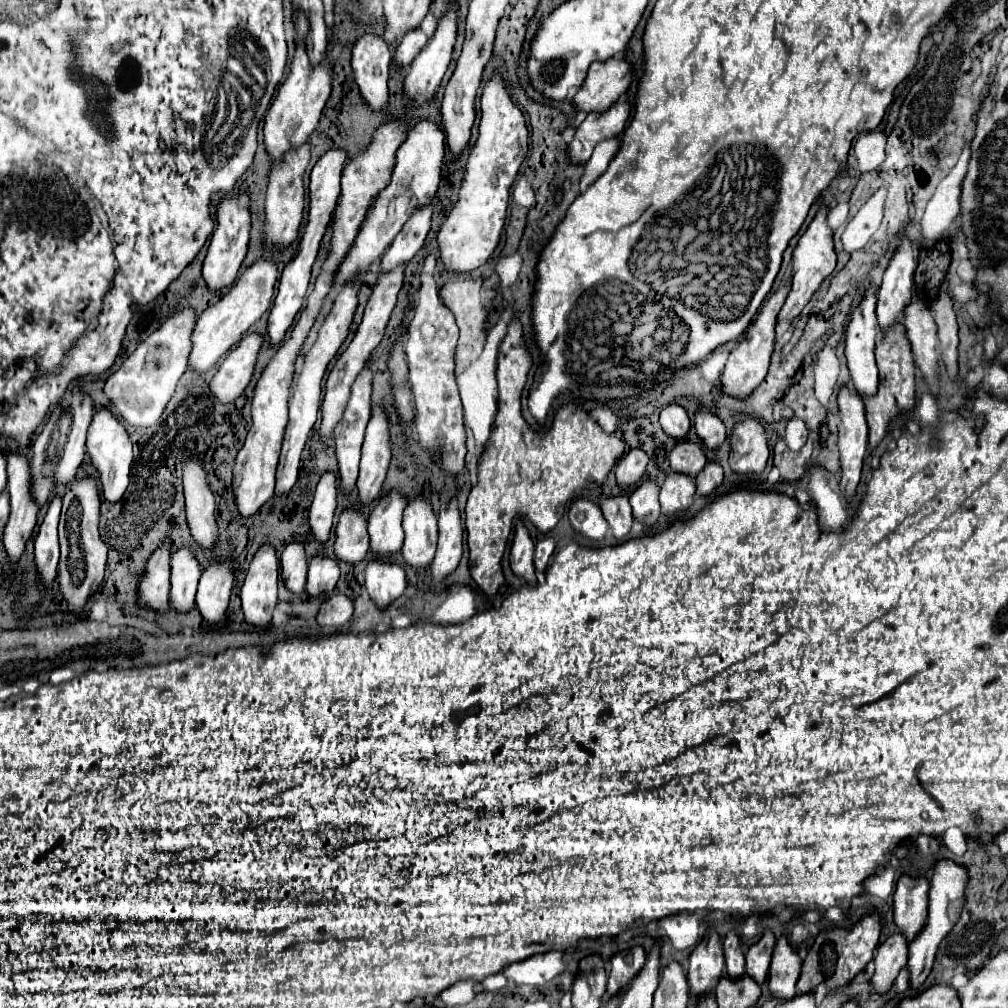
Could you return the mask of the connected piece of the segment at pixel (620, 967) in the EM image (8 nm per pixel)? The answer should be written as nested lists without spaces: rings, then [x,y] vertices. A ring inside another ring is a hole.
[[[633,948],[631,952],[623,952],[611,958],[611,972],[607,982],[607,998],[623,994],[623,990],[631,984],[631,980],[641,972],[645,964],[643,948]]]

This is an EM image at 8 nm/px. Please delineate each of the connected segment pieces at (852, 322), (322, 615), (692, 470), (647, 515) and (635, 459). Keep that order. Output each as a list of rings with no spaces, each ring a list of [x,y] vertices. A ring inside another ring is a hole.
[[[869,286],[859,306],[851,312],[845,332],[845,356],[853,384],[861,396],[877,392],[879,376],[875,366],[875,338],[877,338],[877,316],[875,316],[875,286]]]
[[[333,594],[323,602],[317,614],[317,622],[323,626],[341,626],[351,618],[351,614],[353,614],[353,598],[345,594]]]
[[[691,440],[677,442],[675,448],[671,450],[669,458],[671,458],[671,468],[675,472],[683,472],[689,476],[697,476],[701,466],[705,466],[705,462],[707,462],[703,446],[699,442],[691,442]]]
[[[643,480],[629,496],[631,506],[633,506],[633,516],[635,520],[653,526],[659,518],[659,486],[653,480]]]
[[[633,448],[627,454],[621,456],[621,460],[615,464],[615,476],[619,486],[629,488],[637,482],[641,482],[641,476],[647,466],[647,454],[641,448]]]

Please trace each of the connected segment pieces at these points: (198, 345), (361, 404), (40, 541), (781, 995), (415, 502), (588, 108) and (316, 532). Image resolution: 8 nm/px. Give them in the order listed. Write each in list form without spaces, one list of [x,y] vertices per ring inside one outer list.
[[[271,258],[255,260],[237,280],[235,284],[219,298],[217,304],[209,306],[197,322],[197,328],[193,332],[193,350],[189,358],[189,366],[197,374],[203,374],[215,366],[215,362],[225,356],[243,336],[243,332],[249,330],[253,322],[257,322],[271,306],[271,298],[275,292],[277,282],[277,262]]]
[[[369,362],[365,364],[365,368],[361,370],[361,374],[355,378],[353,386],[351,386],[351,396],[349,402],[345,406],[343,418],[341,422],[335,426],[335,448],[337,448],[337,460],[339,460],[339,478],[341,478],[341,486],[345,492],[353,492],[355,488],[355,480],[357,480],[357,472],[359,472],[359,458],[361,458],[361,444],[363,444],[363,436],[365,436],[365,426],[371,418],[371,386],[373,382],[373,374],[369,368]]]
[[[55,494],[49,502],[47,514],[41,522],[39,534],[35,538],[35,564],[39,570],[39,578],[45,588],[51,588],[57,576],[57,560],[59,560],[59,542],[57,542],[57,524],[61,514],[61,494]]]
[[[783,936],[775,944],[771,970],[769,970],[769,994],[775,1000],[791,1000],[797,994],[797,978],[801,972],[801,958],[795,946]]]
[[[417,494],[403,514],[403,558],[413,568],[427,568],[433,562],[437,548],[437,516],[431,502]]]
[[[625,58],[593,62],[585,84],[575,94],[575,108],[585,112],[605,112],[627,92],[631,80],[631,64]]]
[[[325,472],[317,484],[317,492],[309,510],[311,532],[319,542],[327,542],[337,508],[337,474]]]

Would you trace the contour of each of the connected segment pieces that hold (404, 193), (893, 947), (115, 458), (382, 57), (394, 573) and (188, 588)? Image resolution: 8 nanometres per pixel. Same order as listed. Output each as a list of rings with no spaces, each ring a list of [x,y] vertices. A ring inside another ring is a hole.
[[[431,120],[417,122],[415,128],[407,134],[405,142],[397,150],[397,164],[393,168],[391,182],[385,190],[381,190],[377,194],[377,198],[373,202],[373,208],[369,210],[369,216],[367,216],[365,224],[361,226],[353,248],[349,250],[347,258],[343,260],[343,264],[337,272],[331,296],[335,296],[335,292],[339,292],[341,286],[347,280],[351,280],[359,272],[367,270],[371,262],[381,258],[385,248],[393,242],[393,238],[399,234],[403,224],[413,214],[413,208],[419,208],[421,204],[427,202],[429,196],[433,196],[437,192],[437,186],[439,186],[439,180],[441,180],[443,156],[445,156],[445,134],[443,134],[441,126],[431,122]]]
[[[901,934],[889,936],[873,960],[875,972],[869,980],[873,994],[887,994],[897,974],[907,966],[907,944]]]
[[[107,408],[97,410],[93,416],[93,422],[87,432],[87,452],[91,456],[93,466],[99,472],[105,500],[119,502],[127,490],[127,484],[129,484],[129,472],[131,472],[131,462],[133,462],[133,444],[131,444],[125,424]]]
[[[365,34],[357,40],[353,48],[351,66],[361,96],[373,110],[383,110],[387,106],[389,64],[391,64],[391,50],[381,36]]]
[[[371,558],[365,566],[365,586],[371,600],[383,610],[403,594],[407,576],[401,566],[385,564],[381,558]]]
[[[181,546],[171,558],[171,604],[177,612],[189,612],[195,604],[201,566],[189,546]]]

